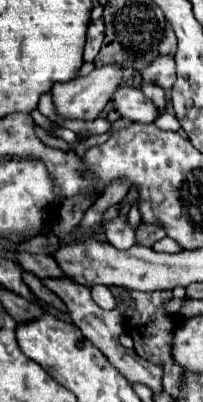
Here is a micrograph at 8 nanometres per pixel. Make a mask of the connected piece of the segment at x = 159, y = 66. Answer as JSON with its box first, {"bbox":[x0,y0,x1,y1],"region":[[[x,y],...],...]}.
{"bbox":[142,55,176,91],"region":[[[160,55],[160,59],[154,59],[154,65],[150,65],[144,73],[142,73],[142,83],[158,83],[158,87],[162,87],[164,91],[170,91],[172,85],[176,81],[176,65],[174,65],[174,57],[168,55]]]}

